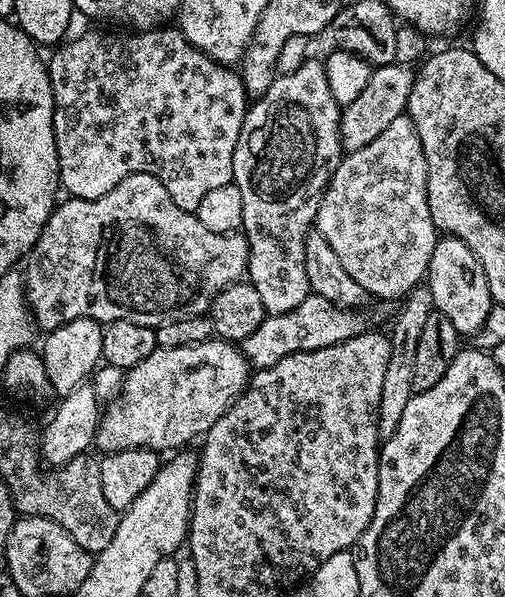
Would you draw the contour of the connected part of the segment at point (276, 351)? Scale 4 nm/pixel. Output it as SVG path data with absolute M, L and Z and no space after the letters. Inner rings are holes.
M309 293L308 298L298 304L298 308L265 317L264 322L258 324L258 329L246 336L242 351L244 359L253 371L265 370L278 364L278 360L286 356L333 346L363 334L365 330L364 318L360 312L343 310L341 306L334 306L328 300L322 300L322 296Z

